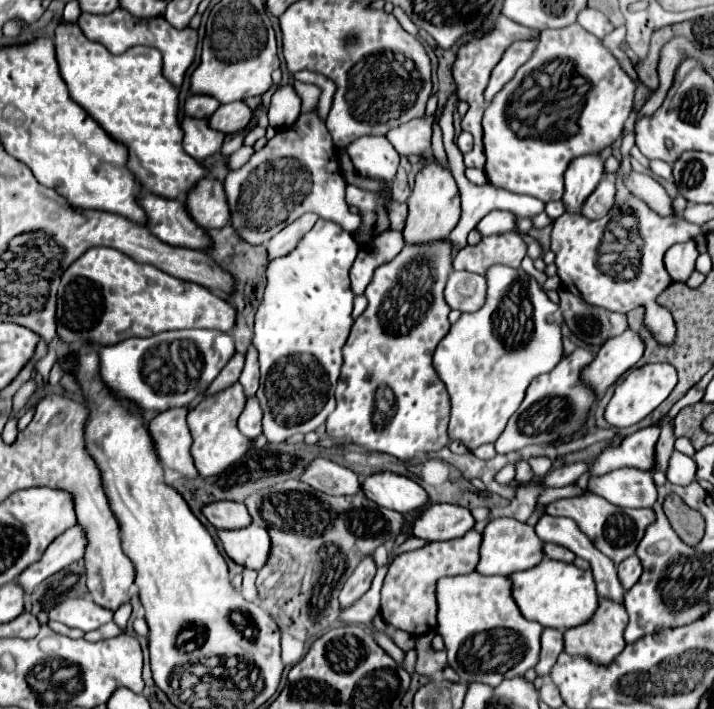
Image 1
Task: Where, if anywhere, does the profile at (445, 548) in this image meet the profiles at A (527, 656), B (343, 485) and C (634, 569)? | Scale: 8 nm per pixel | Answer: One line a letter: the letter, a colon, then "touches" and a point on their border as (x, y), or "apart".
A: touches (436, 595)
B: apart
C: apart

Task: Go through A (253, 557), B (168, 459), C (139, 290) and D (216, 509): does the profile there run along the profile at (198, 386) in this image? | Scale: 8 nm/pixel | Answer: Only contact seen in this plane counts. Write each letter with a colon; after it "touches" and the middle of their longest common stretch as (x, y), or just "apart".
A: apart
B: touches (172, 408)
C: touches (165, 331)
D: apart

